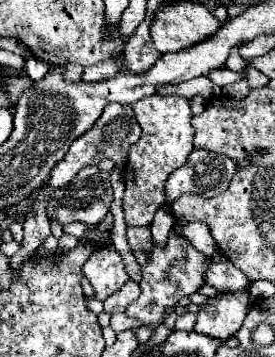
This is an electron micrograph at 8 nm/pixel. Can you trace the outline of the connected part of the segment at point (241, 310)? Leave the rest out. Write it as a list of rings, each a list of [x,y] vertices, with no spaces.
[[[248,288],[238,292],[220,292],[200,306],[194,332],[206,334],[216,340],[228,340],[238,332],[250,308],[252,298]]]

